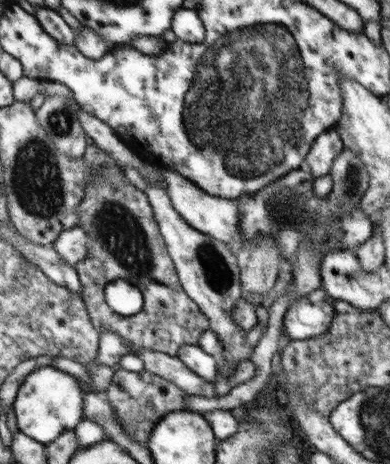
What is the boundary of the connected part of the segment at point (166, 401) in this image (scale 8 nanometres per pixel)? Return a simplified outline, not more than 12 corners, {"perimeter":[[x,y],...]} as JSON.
{"perimeter":[[114,372],[106,390],[119,424],[141,446],[168,413],[189,411],[174,382]]}

